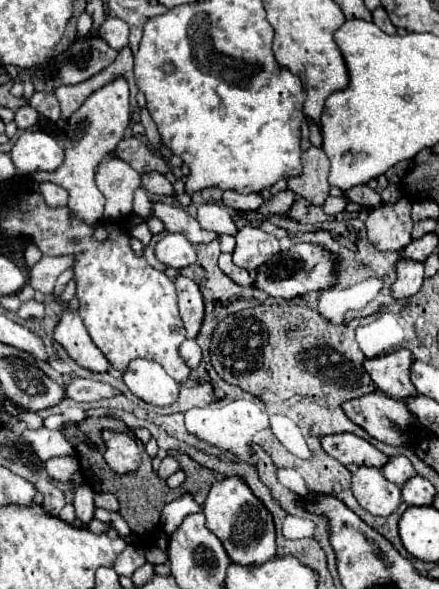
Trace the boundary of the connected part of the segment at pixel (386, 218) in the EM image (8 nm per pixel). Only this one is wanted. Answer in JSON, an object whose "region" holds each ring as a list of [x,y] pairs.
{"region":[[[400,199],[392,205],[380,205],[366,219],[368,241],[380,251],[402,251],[412,241],[410,201]]]}

